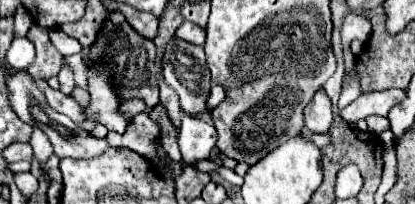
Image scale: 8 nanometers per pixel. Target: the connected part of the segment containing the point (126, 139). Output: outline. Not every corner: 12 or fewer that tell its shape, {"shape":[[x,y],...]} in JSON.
{"shape":[[138,114],[124,134],[108,132],[110,146],[150,158],[158,174],[176,182],[184,164],[172,162],[156,122]]}

